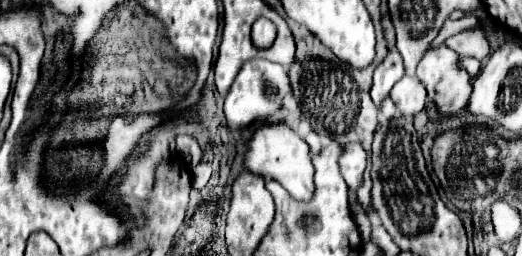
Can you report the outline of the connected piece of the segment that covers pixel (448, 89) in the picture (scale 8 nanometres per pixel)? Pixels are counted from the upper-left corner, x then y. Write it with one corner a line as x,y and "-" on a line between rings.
442,46
438,50
428,52
420,60
416,76
418,76
420,82
424,82
430,102
436,104
436,110
442,116
456,116
466,106
466,102
470,98
470,92
472,92
470,74
460,66
460,54
454,54
452,50
448,50
448,46

